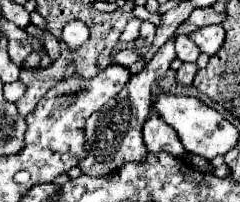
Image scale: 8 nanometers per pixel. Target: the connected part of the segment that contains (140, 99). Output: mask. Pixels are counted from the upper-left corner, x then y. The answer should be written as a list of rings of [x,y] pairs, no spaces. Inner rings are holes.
[[[168,39],[158,53],[150,59],[148,67],[134,75],[130,83],[114,97],[110,99],[100,111],[96,111],[92,117],[88,117],[86,123],[86,139],[88,139],[88,159],[80,165],[80,169],[86,175],[104,175],[108,171],[114,171],[116,167],[128,163],[128,161],[144,161],[144,155],[148,153],[140,135],[140,127],[144,125],[144,119],[148,117],[148,111],[152,109],[152,93],[150,87],[156,77],[162,77],[168,69],[172,59],[176,57],[174,51],[174,39]]]

